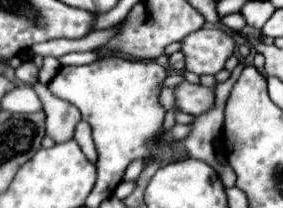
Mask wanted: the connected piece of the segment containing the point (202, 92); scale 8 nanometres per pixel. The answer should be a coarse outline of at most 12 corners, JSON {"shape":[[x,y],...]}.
{"shape":[[175,86],[175,108],[199,116],[213,106],[211,88]]}

